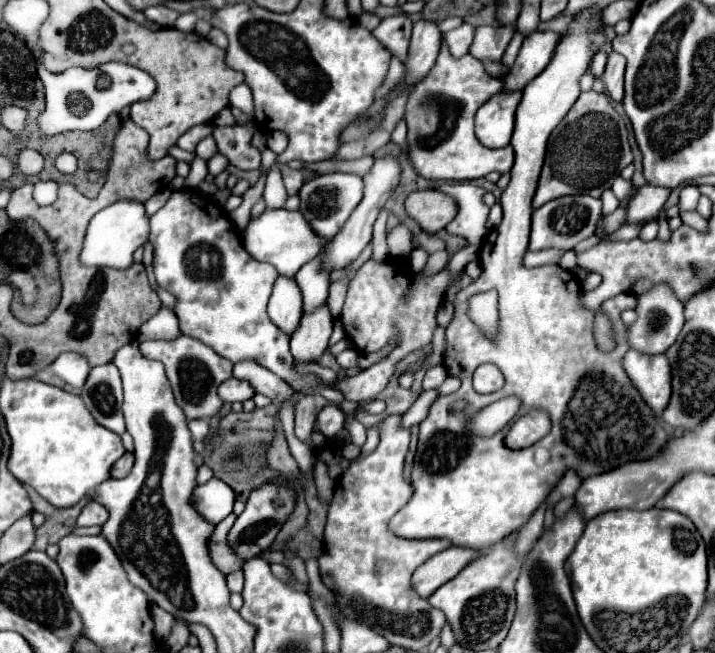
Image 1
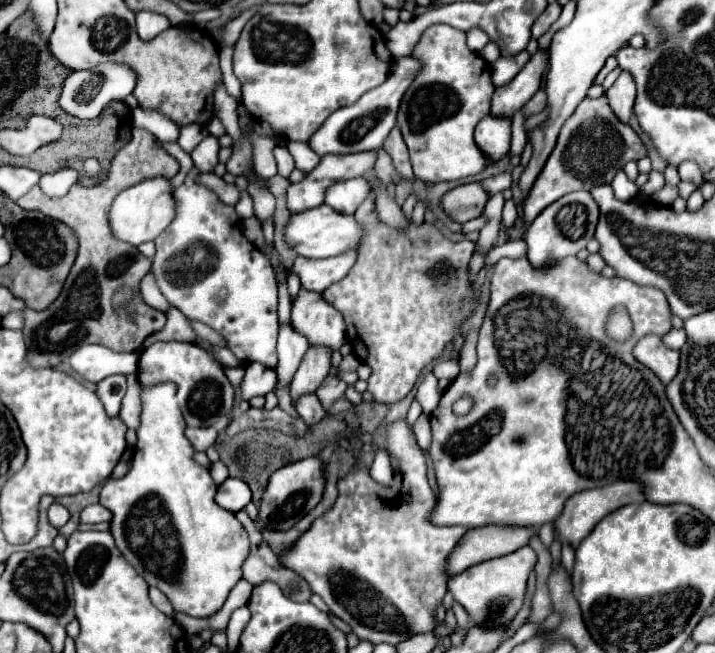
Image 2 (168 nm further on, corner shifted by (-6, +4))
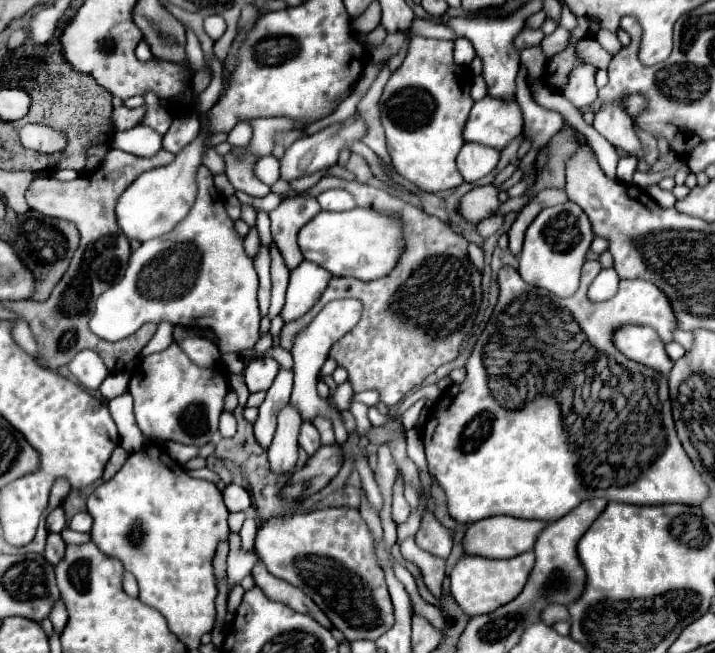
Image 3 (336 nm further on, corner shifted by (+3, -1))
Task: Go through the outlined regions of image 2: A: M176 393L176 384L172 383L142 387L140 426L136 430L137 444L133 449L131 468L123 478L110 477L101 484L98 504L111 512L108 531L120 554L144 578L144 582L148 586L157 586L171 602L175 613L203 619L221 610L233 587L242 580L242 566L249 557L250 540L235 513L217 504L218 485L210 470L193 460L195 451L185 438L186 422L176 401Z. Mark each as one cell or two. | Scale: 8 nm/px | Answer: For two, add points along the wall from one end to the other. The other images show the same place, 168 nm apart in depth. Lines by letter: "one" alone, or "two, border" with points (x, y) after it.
A: one

